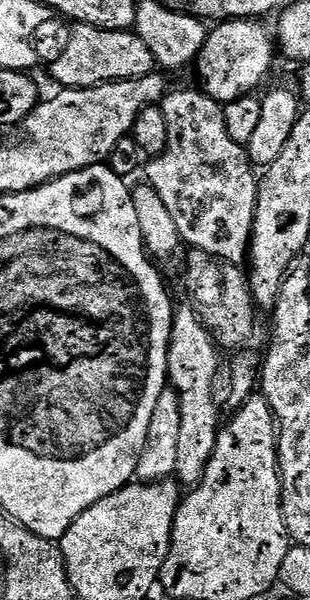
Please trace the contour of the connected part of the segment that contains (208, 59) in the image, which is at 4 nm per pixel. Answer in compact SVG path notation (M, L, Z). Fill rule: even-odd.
M231 19L217 24L209 32L206 43L196 60L201 90L208 97L223 105L236 101L241 95L249 95L258 86L262 78L270 71L276 55L276 43L272 31L258 19Z

